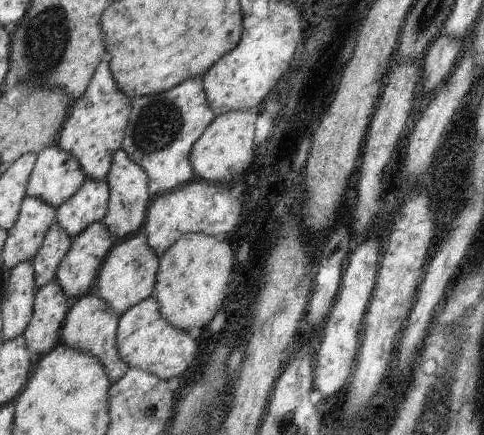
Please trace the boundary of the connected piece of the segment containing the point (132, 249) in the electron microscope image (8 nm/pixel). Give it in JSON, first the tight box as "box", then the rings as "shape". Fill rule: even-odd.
{"box":[97,232,161,317],"shape":[[[144,232],[131,238],[119,240],[110,250],[105,263],[102,264],[97,282],[100,296],[104,297],[113,307],[118,317],[122,317],[129,309],[154,297],[160,267],[161,258],[150,247],[149,239]]]}

